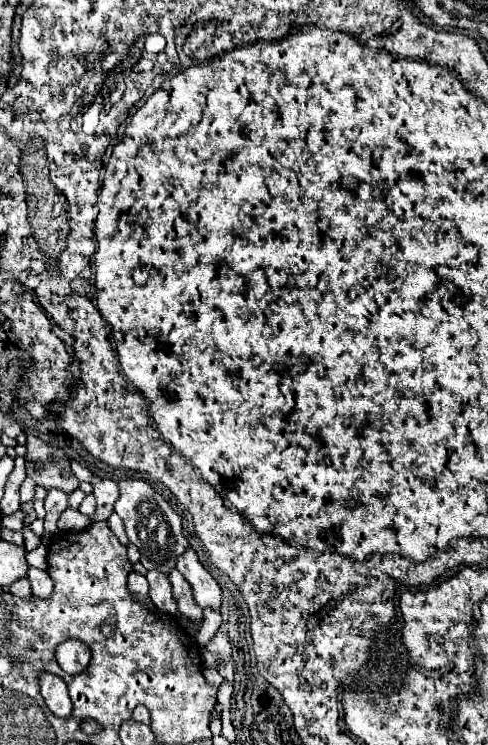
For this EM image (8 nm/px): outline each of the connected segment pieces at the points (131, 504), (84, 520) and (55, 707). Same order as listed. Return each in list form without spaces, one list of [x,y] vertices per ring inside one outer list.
[[[122,479],[118,481],[120,497],[114,503],[114,511],[122,517],[128,539],[140,549],[140,563],[146,569],[158,569],[158,571],[172,571],[174,559],[186,551],[188,541],[182,535],[182,519],[178,513],[144,481],[138,479]]]
[[[66,509],[62,513],[62,531],[82,531],[88,525],[90,525],[90,519],[86,515],[82,515],[80,511]]]
[[[42,673],[40,675],[40,691],[46,699],[48,709],[58,715],[58,717],[70,717],[72,713],[72,701],[68,697],[66,683],[62,683],[56,675],[52,673]]]

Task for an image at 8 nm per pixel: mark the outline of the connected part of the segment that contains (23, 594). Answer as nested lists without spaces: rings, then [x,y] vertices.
[[[20,579],[16,583],[10,585],[10,595],[20,597],[20,599],[30,599],[32,591],[30,591],[30,581],[28,579]]]

